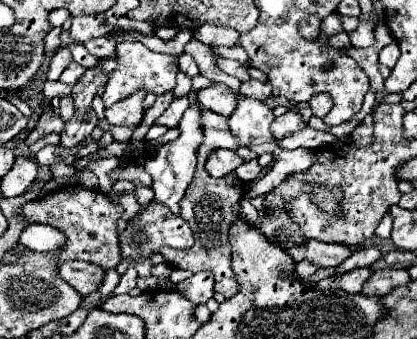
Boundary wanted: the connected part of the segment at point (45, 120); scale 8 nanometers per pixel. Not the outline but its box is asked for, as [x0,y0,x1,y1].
[26,106,64,144]

